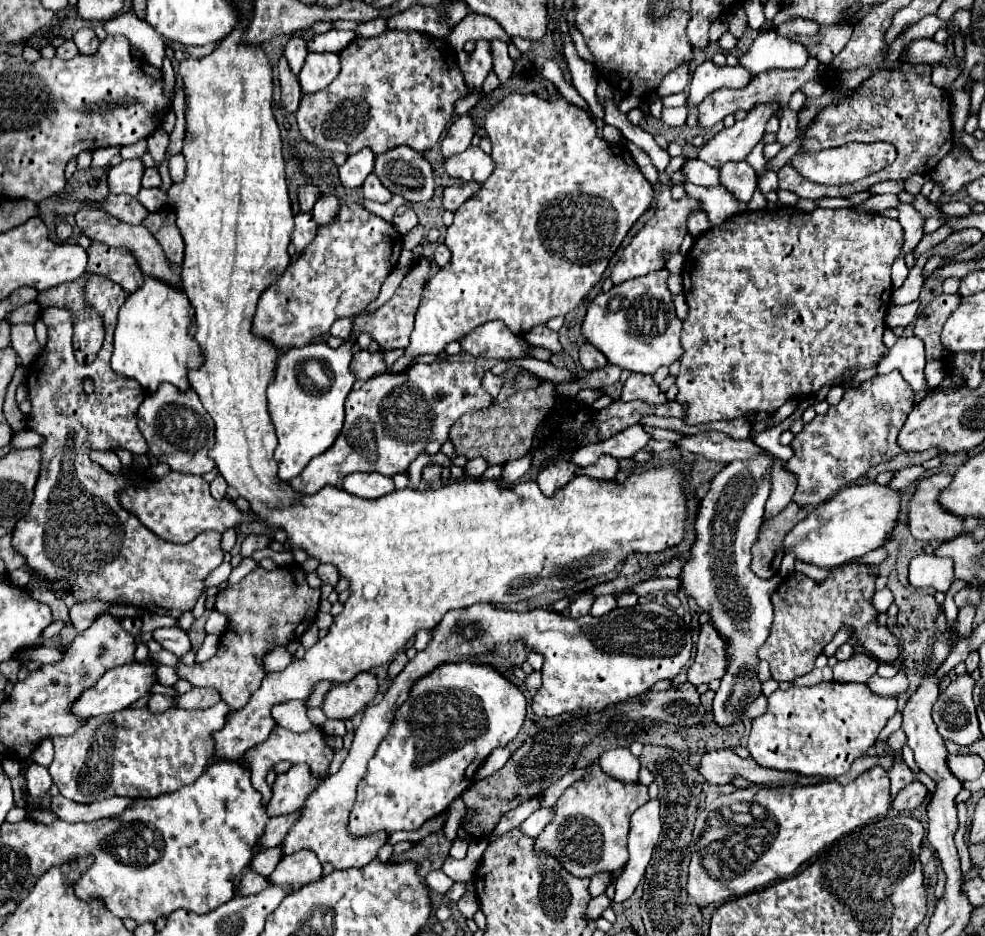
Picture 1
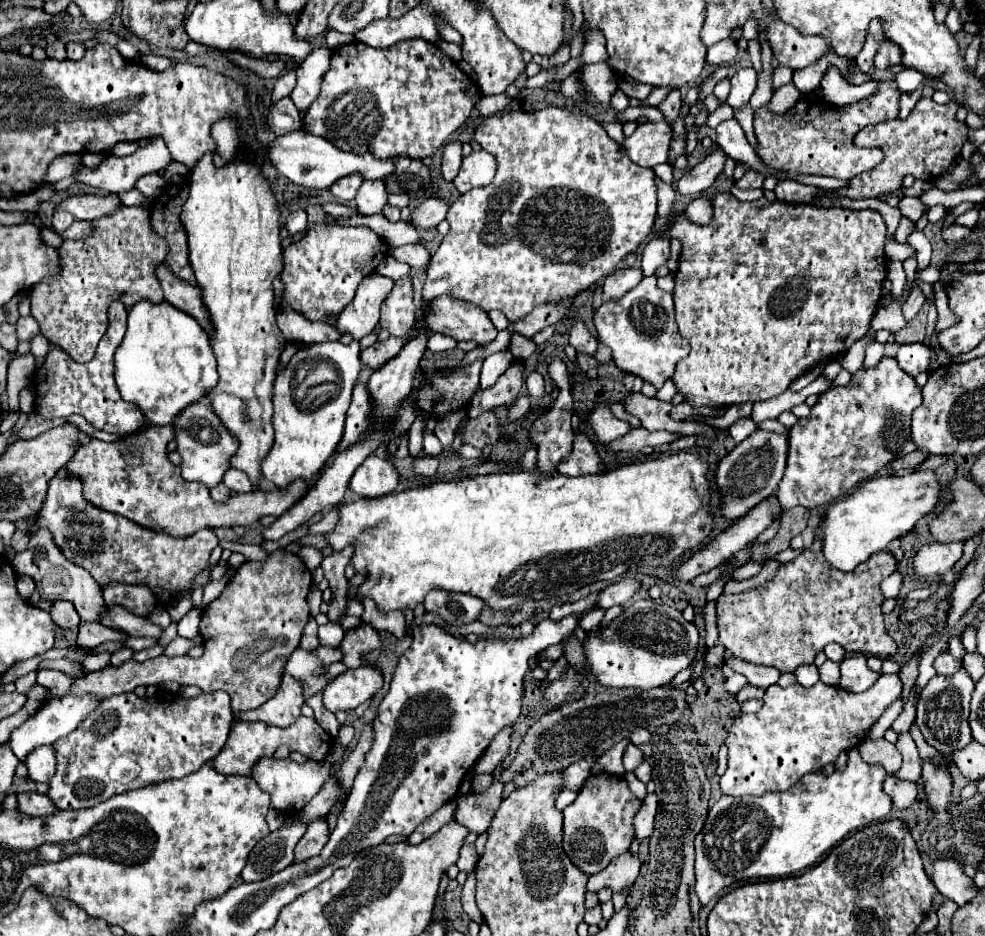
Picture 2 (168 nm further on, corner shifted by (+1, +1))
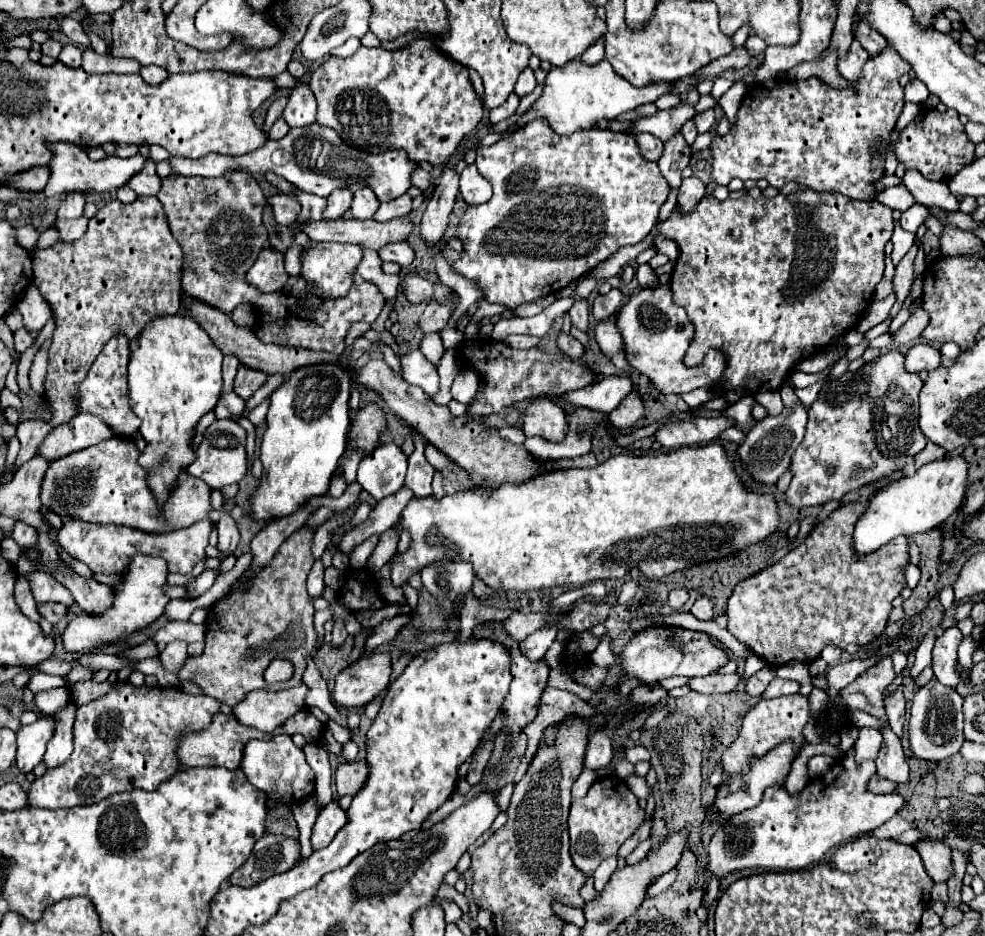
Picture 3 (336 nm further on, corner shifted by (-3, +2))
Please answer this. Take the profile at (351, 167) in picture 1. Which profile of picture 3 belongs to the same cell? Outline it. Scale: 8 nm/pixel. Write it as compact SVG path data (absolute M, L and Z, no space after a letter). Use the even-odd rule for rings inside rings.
M334 189L334 191L328 195L328 207L326 207L324 217L326 217L326 219L340 219L340 217L350 209L352 197L354 197L354 195L352 195L350 189Z

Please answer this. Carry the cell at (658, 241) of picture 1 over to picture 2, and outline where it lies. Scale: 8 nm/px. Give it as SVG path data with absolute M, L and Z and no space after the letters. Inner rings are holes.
M626 268L612 272L602 286L602 302L614 302L620 296L624 296L628 290L632 290L642 280L642 270L638 268Z

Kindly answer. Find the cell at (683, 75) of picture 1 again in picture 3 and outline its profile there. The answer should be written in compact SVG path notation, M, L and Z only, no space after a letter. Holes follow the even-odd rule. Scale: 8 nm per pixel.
M682 133L674 135L664 143L664 153L658 161L662 175L668 179L670 187L680 187L682 183L682 169L690 163L690 145L682 137Z

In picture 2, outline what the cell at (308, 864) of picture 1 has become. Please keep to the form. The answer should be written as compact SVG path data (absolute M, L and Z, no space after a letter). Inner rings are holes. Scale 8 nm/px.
M318 818L316 822L312 822L312 826L308 826L306 834L298 842L296 860L304 860L304 858L312 858L312 856L320 854L320 850L326 846L328 838L330 838L328 822L326 822L326 818Z

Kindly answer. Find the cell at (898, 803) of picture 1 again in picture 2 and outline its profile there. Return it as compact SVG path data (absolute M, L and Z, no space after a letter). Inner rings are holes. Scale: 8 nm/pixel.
M896 776L884 778L884 792L892 798L894 808L900 808L900 810L908 808L918 794L914 782L904 782L904 780L898 780Z

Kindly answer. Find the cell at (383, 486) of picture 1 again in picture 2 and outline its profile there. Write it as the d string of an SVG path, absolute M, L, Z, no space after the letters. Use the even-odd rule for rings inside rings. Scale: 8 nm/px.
M368 456L350 480L350 490L360 498L378 498L396 490L400 474L390 458Z

